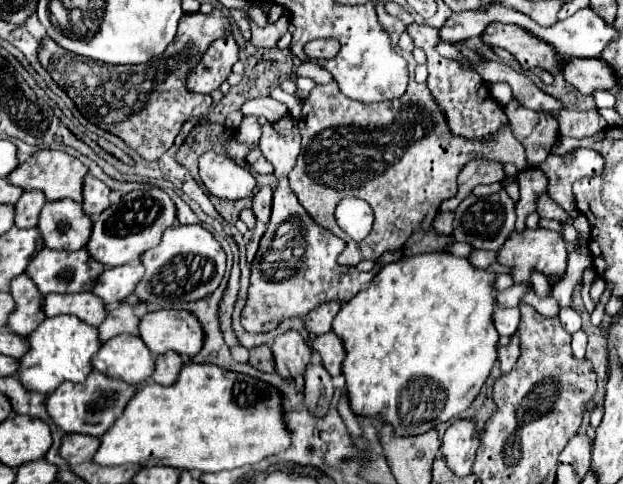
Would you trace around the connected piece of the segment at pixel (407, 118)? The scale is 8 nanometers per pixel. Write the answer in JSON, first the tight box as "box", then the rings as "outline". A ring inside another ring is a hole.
{"box":[290,74,526,266],"outline":[[[412,74],[408,90],[400,98],[374,104],[346,98],[338,90],[336,82],[316,86],[302,104],[302,120],[298,122],[298,128],[302,134],[302,152],[290,172],[290,186],[306,212],[318,224],[324,224],[330,232],[346,242],[346,248],[338,256],[338,264],[342,266],[356,266],[360,260],[378,260],[384,252],[402,248],[412,232],[420,228],[430,228],[434,216],[438,214],[440,202],[456,194],[456,176],[466,162],[482,156],[486,160],[512,162],[514,166],[518,166],[518,170],[526,168],[524,148],[512,136],[508,124],[506,128],[502,128],[502,132],[490,136],[490,140],[466,140],[464,136],[454,136],[446,124],[446,116],[442,116],[442,108],[438,108],[432,92],[428,92],[428,86],[418,84]],[[346,196],[366,200],[376,216],[372,232],[360,242],[348,242],[348,236],[342,232],[334,218],[338,202]]]}

